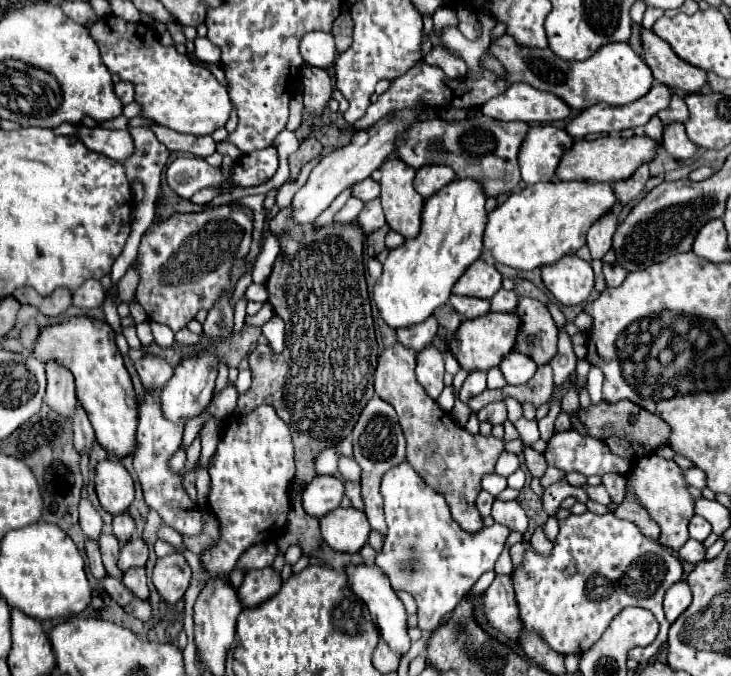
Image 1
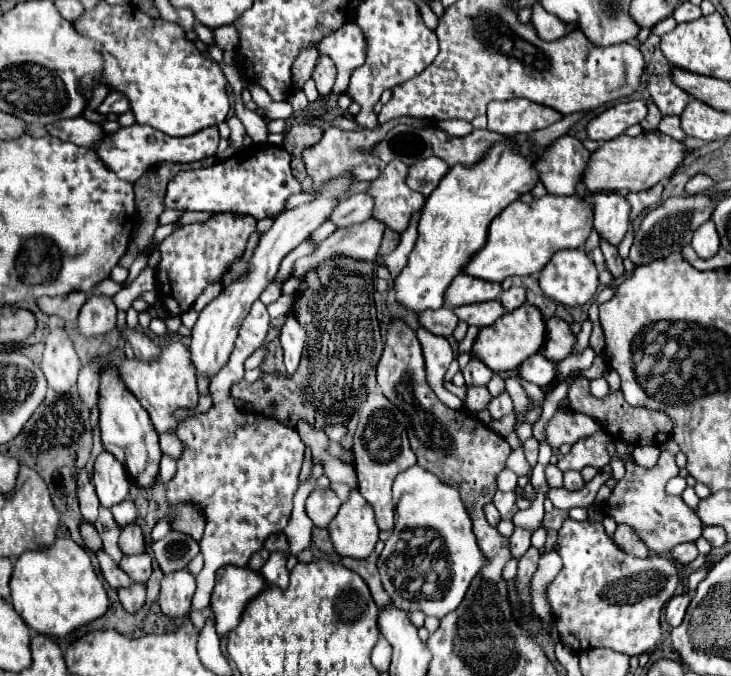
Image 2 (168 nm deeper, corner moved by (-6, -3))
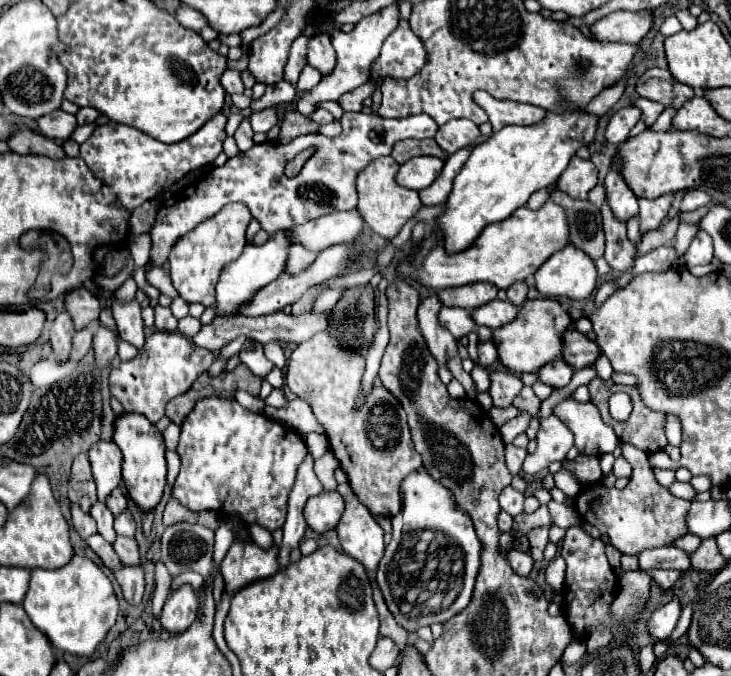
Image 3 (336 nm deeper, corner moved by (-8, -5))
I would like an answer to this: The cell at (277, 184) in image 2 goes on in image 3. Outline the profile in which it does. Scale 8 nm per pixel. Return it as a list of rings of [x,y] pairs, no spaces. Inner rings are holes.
[[[343,113],[341,117],[341,125],[343,125],[343,133],[339,137],[325,137],[325,135],[301,135],[295,141],[281,145],[279,141],[265,141],[261,145],[253,145],[249,151],[239,153],[231,159],[227,159],[227,163],[223,167],[213,167],[207,175],[203,175],[201,179],[197,179],[195,183],[187,185],[179,195],[173,195],[171,199],[167,199],[159,211],[157,211],[157,221],[151,229],[151,239],[153,239],[153,251],[151,251],[151,261],[153,265],[163,265],[167,261],[167,255],[171,251],[171,245],[185,235],[189,229],[197,227],[201,221],[213,217],[213,213],[219,213],[225,205],[229,203],[243,203],[249,207],[251,215],[261,223],[261,229],[265,229],[269,235],[281,229],[289,229],[295,225],[303,225],[305,221],[317,219],[321,215],[333,213],[333,211],[349,211],[353,207],[357,207],[357,173],[361,169],[365,169],[365,165],[369,165],[371,161],[385,157],[391,153],[391,147],[395,141],[403,139],[403,137],[417,137],[417,139],[425,139],[425,137],[435,137],[437,133],[437,123],[429,117],[429,115],[411,115],[405,119],[381,119],[379,115],[367,115],[367,113]],[[313,149],[314,152],[307,159],[307,163],[303,165],[301,173],[297,177],[287,177],[285,165],[301,151]]]

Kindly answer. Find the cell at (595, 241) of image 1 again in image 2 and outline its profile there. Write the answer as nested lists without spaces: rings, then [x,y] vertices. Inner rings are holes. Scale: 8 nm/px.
[[[593,193],[595,207],[595,229],[609,243],[619,245],[629,229],[631,205],[617,193]]]

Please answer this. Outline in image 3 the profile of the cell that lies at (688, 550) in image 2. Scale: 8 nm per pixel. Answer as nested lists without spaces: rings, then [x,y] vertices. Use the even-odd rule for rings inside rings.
[[[675,545],[647,549],[647,551],[641,551],[637,557],[639,557],[641,569],[681,569],[681,571],[687,571],[691,567],[689,553],[685,549],[675,547]]]

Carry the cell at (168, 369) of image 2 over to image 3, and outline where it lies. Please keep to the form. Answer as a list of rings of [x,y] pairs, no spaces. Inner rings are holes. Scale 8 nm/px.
[[[155,331],[153,335],[147,337],[145,347],[137,353],[133,361],[117,363],[111,369],[111,375],[109,375],[111,395],[115,395],[121,401],[125,411],[129,407],[129,411],[141,413],[151,423],[157,423],[165,415],[167,401],[187,393],[193,381],[201,373],[205,373],[213,361],[215,361],[215,355],[209,349],[197,347],[189,337],[181,333]]]

